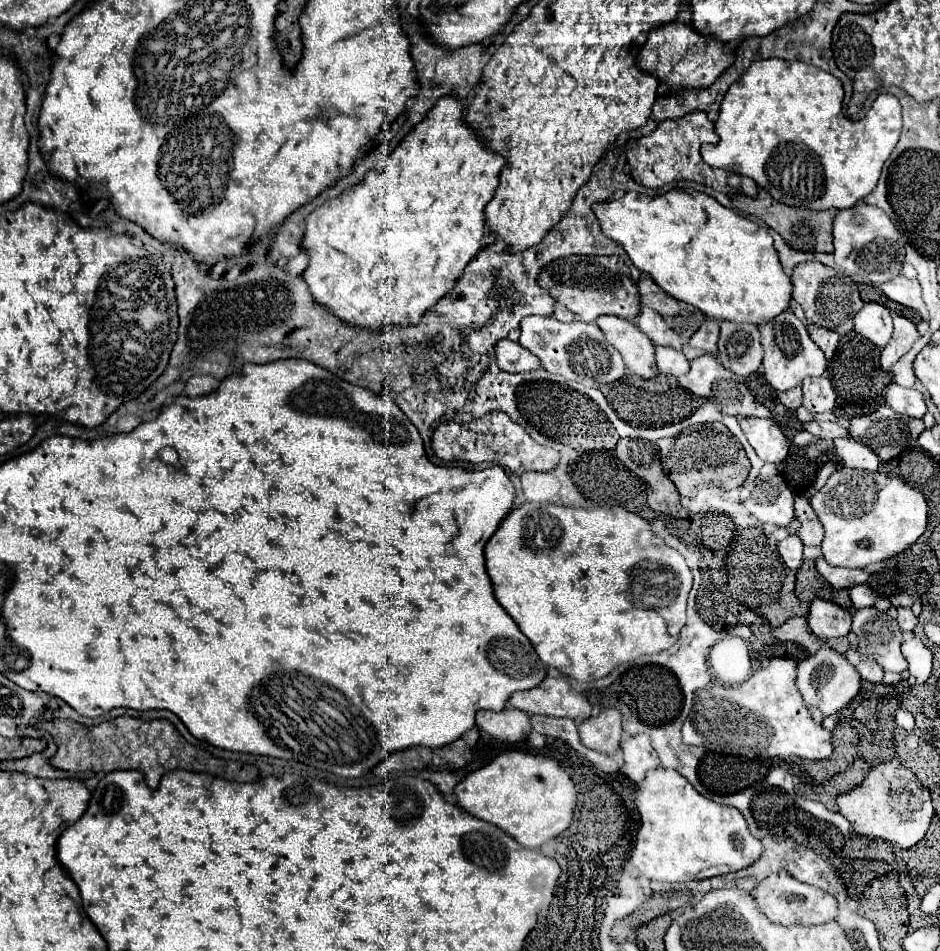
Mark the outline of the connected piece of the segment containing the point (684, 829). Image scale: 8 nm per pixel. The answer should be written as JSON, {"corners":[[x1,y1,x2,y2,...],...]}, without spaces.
{"corners":[[652,769,634,791,640,829,630,863,640,875,656,881,694,881,724,875,752,865,762,843,750,835,738,809,702,797,674,769]]}

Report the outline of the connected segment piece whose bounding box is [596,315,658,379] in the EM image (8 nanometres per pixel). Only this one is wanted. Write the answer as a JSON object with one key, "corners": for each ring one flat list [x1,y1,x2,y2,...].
{"corners":[[602,315,596,319,596,325,606,335,606,341,622,355,630,373,642,379,652,379,654,375,658,375,654,361,654,343,638,331,634,321]]}

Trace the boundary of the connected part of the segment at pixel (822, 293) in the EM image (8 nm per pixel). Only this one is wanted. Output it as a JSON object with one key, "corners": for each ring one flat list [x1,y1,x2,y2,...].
{"corners":[[804,261,794,267,792,271,792,297,802,305,806,319,818,327,838,331,840,335,852,331,852,317,862,305,860,293,856,289,856,283,844,275,838,273,818,261]]}

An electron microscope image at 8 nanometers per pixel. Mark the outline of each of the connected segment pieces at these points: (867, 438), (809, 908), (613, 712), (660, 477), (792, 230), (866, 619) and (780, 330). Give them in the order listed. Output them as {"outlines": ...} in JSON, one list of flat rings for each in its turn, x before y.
{"outlines":[[[882,405,878,411,870,413,870,415,862,415,862,417,852,417,848,419,848,437,862,441,866,447,870,447,878,459,882,463,898,457,904,451,916,449,916,441,920,437,920,433,924,431,924,423,922,419,912,419,912,417,900,417,898,413,894,413,894,409,890,409,888,405]],[[786,869,768,875,760,885,750,891,750,897,754,899,758,911,776,925,820,925,836,917,836,899,830,893,822,893,816,887,796,881]],[[608,707,596,717,588,717,578,725,580,741,600,753,614,753,620,745,622,715,618,709]],[[622,439,620,441,620,461,646,483,648,505,656,513,674,515,680,507,680,495,674,483,664,475,660,465,660,453,654,441,646,439]],[[766,189,758,191,758,197,746,197,746,195,734,195,732,205,738,211,744,211,746,215,754,215,762,219,768,227,778,231,784,241,798,251,820,251,820,253,834,253,832,245,832,219,838,213,836,209,826,209,826,211,812,211,812,209,798,209,798,207,788,207,776,199,770,197]],[[876,607,858,609,852,619,852,631,858,635,858,649,874,659,884,671,902,673,908,669,900,653,902,631,896,619,880,613]],[[790,309,782,311,772,321,760,323,758,331,762,335,762,347,764,347,764,361,762,361,764,377,774,389,786,391,800,385,804,377,818,377,824,373,826,369,824,353,818,349,816,343,812,343,804,323]]]}

